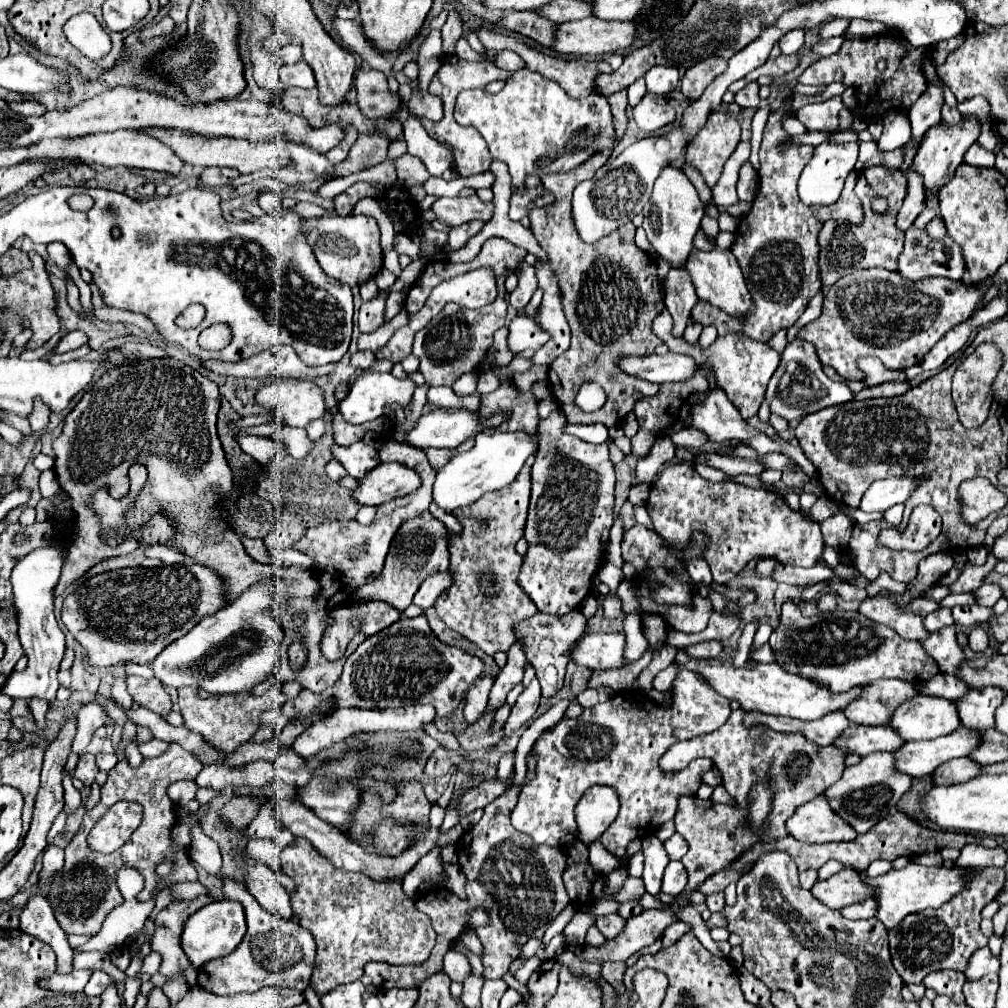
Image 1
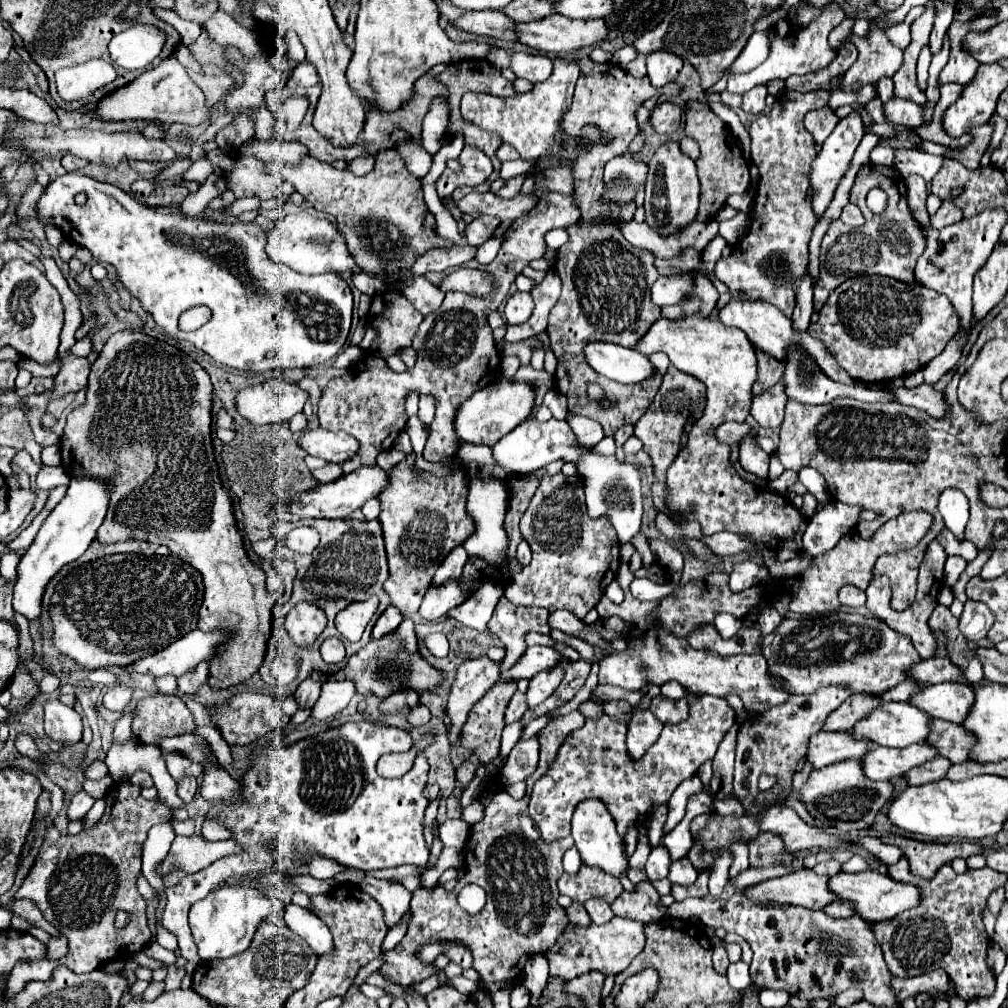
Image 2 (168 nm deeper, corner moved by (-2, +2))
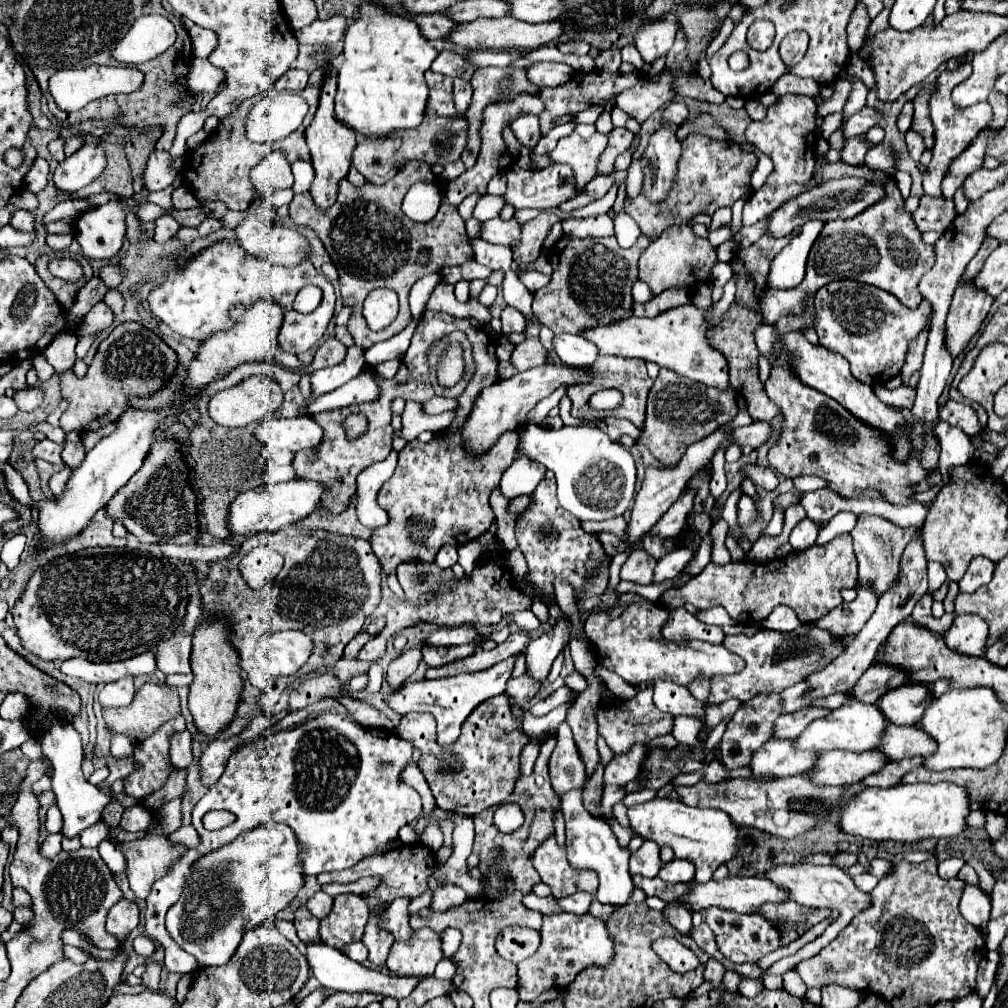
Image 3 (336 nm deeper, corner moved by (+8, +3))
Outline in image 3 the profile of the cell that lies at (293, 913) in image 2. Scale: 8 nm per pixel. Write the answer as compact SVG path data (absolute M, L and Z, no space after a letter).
M309 944L307 946L307 960L309 960L309 966L311 966L315 978L321 982L321 986L325 986L329 990L375 992L375 994L385 994L385 996L393 996L393 998L401 1000L401 998L409 996L422 980L422 978L415 976L389 976L389 974L383 974L379 970L365 968L359 962L353 962L347 956L343 956L337 948L331 948L327 944Z

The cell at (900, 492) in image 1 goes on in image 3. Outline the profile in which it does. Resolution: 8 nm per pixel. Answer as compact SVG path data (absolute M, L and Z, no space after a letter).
M805 518L805 520L801 520L801 522L791 530L789 544L791 544L795 550L807 550L809 546L813 546L817 534L819 534L819 526L817 526L815 522L811 522L809 518Z

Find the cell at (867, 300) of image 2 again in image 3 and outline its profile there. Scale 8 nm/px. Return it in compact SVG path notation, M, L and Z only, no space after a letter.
M839 280L823 286L815 294L815 310L815 332L821 346L841 354L859 382L883 386L901 372L909 342L925 328L931 304L923 300L917 310L909 310L885 290L875 290L875 286L855 280Z

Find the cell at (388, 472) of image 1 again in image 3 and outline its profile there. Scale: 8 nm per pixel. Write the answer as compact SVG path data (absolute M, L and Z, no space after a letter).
M289 480L275 486L259 486L255 490L247 490L235 498L229 506L227 514L227 530L233 538L257 534L257 532L277 532L279 528L303 520L307 514L311 514L319 506L323 486L319 482L311 480Z

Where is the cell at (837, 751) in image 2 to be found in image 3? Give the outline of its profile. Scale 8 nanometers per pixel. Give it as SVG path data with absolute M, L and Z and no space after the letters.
M767 740L759 750L755 750L755 758L749 762L755 780L771 780L797 776L811 770L817 752L813 750L795 750L791 740Z

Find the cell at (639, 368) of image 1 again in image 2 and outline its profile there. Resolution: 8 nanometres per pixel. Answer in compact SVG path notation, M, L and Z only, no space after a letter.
M589 343L585 347L585 357L597 373L619 383L641 383L655 373L647 355L615 343Z

